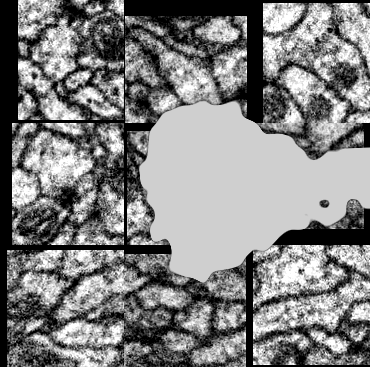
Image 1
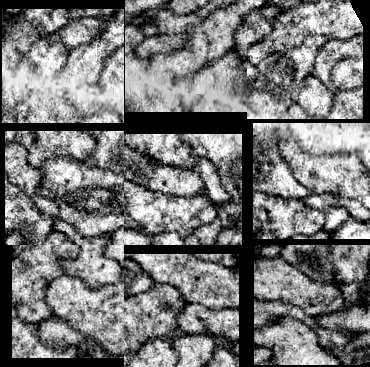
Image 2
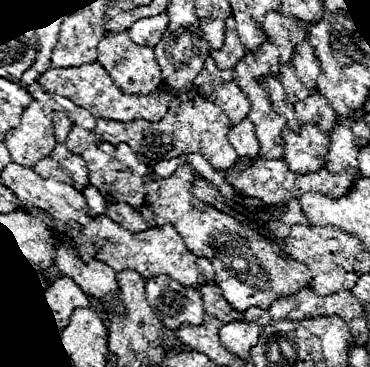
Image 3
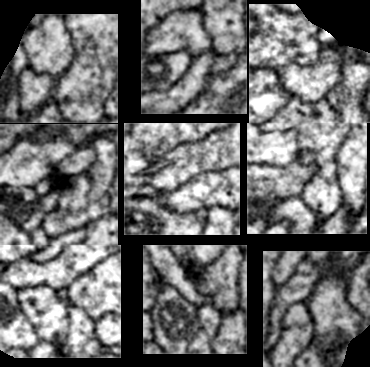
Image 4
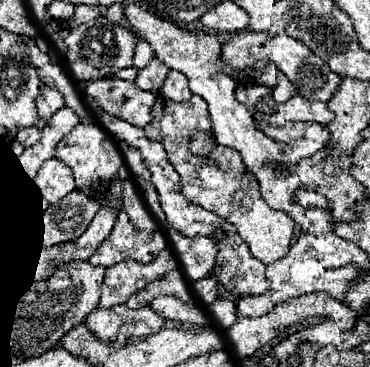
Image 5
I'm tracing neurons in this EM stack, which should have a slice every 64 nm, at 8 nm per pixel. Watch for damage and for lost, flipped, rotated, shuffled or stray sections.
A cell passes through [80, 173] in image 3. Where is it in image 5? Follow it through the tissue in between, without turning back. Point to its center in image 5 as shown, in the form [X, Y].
[98, 50]

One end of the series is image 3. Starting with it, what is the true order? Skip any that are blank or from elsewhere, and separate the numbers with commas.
3, 2, 4, 1, 5

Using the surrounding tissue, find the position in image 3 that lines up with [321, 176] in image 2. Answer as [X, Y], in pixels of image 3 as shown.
[104, 104]

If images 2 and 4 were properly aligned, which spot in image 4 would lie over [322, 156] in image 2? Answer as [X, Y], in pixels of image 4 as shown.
[92, 268]

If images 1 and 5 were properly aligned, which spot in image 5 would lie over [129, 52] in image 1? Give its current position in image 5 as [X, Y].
[140, 40]

